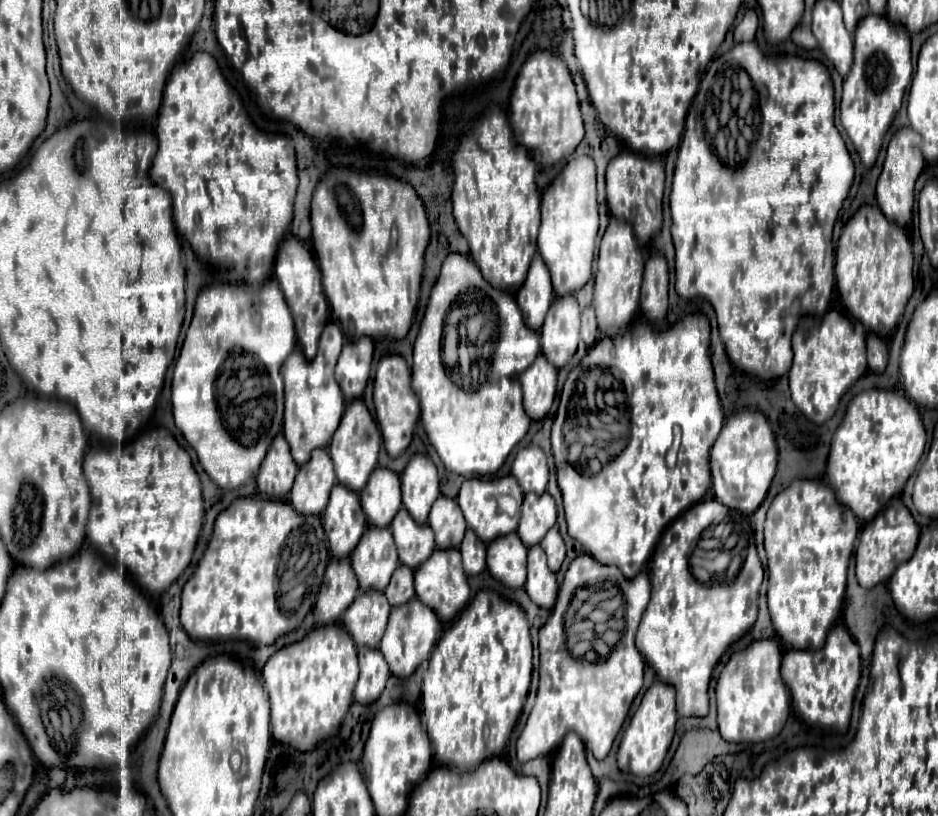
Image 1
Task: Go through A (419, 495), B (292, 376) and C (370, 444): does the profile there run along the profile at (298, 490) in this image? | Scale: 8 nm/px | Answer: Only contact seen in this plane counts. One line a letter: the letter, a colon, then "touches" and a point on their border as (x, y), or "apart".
A: apart
B: touches (312, 452)
C: touches (332, 463)

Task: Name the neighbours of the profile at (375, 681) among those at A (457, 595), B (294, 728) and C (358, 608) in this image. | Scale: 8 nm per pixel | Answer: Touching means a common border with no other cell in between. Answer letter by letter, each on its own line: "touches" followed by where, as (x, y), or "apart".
A: apart
B: touches (359, 673)
C: touches (368, 646)

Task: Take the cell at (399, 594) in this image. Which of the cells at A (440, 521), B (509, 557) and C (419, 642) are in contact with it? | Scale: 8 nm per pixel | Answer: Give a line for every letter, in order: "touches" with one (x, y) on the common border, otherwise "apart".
A: apart
B: apart
C: touches (404, 603)

